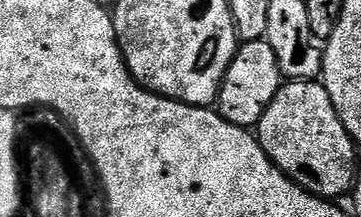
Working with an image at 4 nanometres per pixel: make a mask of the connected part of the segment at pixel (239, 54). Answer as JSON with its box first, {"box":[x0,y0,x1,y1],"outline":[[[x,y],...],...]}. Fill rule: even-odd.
{"box":[217,39,284,129],"outline":[[[258,39],[252,43],[243,43],[236,50],[233,61],[223,78],[217,110],[225,121],[233,125],[248,129],[258,128],[265,109],[269,109],[273,97],[277,97],[284,79],[277,65],[277,53],[273,53],[273,49],[266,41]]]}

